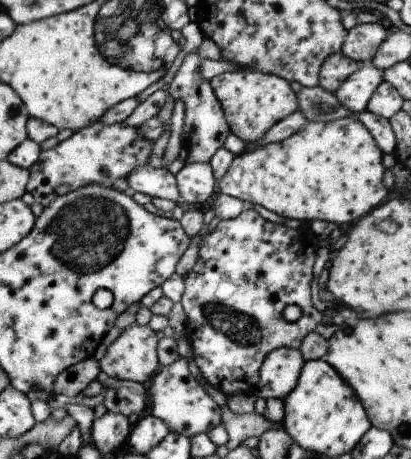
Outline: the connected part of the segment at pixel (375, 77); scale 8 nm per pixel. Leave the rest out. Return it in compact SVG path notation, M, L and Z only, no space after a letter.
M366 63L349 74L347 79L339 84L334 94L342 106L353 113L361 113L382 81L383 69L376 68L372 63Z

